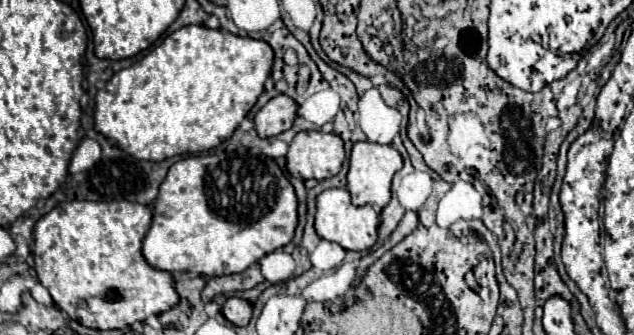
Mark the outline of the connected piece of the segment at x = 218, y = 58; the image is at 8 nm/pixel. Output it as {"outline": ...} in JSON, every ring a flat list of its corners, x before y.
{"outline":[[187,25,181,27,177,31,173,31,171,35,167,35,163,39,163,43,159,43,153,51,149,51,143,59,139,59,137,63,133,63,131,67,115,73,105,89,99,89,97,97,95,97,95,129,101,131,105,137,111,137,117,141,117,145,127,151,129,155,137,157,137,159,149,159,149,161,163,161,167,157,173,155,181,155,181,153,203,153,209,151,213,147,217,147,219,143,227,141,233,131,239,127,239,123,245,119,245,115,251,111,251,107,257,103,259,95,263,93,265,81,271,73,273,67,273,49,269,49,269,45,265,45,265,41,257,41,257,39,249,39,249,37,239,37,239,35,231,35,229,31,223,29,209,29,205,25]]}

